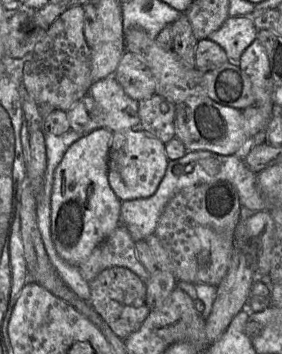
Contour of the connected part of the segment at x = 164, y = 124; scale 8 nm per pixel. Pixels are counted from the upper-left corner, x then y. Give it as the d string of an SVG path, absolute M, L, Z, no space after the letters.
M155 93L138 102L138 115L142 130L158 138L162 143L175 137L175 103Z

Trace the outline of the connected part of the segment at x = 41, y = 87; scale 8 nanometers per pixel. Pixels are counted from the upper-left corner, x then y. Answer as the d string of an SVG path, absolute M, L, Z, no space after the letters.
M73 6L47 28L46 34L23 60L22 84L38 105L68 111L92 84L91 50L84 36L84 7Z

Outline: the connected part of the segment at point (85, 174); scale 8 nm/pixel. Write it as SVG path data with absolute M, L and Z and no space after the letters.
M98 128L75 141L54 172L51 192L51 237L57 254L79 266L120 224L121 200L108 181L113 132Z

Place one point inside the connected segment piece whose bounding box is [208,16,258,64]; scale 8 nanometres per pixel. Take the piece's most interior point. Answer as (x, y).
(237, 33)

